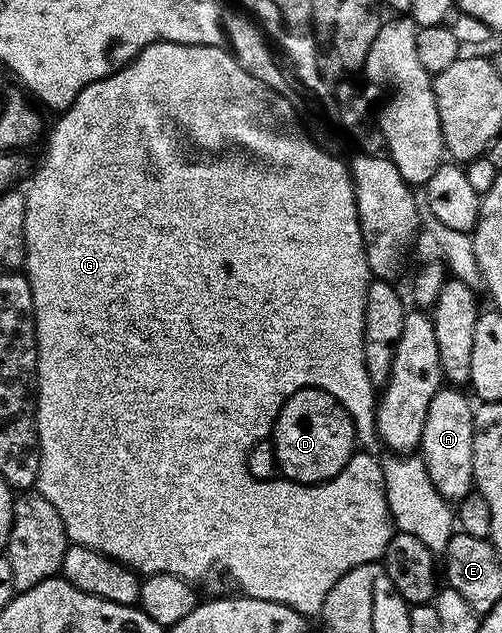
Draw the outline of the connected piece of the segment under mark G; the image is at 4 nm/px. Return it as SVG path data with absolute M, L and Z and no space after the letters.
M157 41L149 45L142 53L138 53L129 64L123 66L118 73L112 73L109 77L99 79L87 86L76 99L74 105L64 110L61 117L53 125L49 133L49 142L45 145L45 154L41 157L41 166L37 174L29 181L29 189L25 194L25 264L24 272L29 278L31 295L33 296L33 321L37 324L37 383L35 396L37 399L37 444L41 450L41 466L37 476L36 492L42 493L59 511L59 519L63 519L65 534L74 545L82 545L96 553L102 553L104 557L110 557L125 565L138 575L152 575L166 573L181 577L190 583L198 583L208 575L212 569L225 569L225 573L238 585L240 592L246 597L274 601L289 605L295 611L306 615L320 614L321 605L327 599L331 587L335 587L333 581L333 561L349 561L352 569L360 565L372 565L380 562L385 556L387 547L391 543L396 528L407 535L415 535L435 555L444 554L447 543L453 538L455 532L455 509L450 502L435 491L435 483L431 483L431 475L427 475L425 461L419 455L385 455L381 465L373 457L358 452L343 467L339 475L335 475L330 481L323 481L319 485L299 485L296 481L274 479L272 481L256 481L247 471L247 459L251 447L255 443L266 440L273 432L273 424L277 421L279 411L291 395L295 395L300 389L322 389L332 395L347 411L347 415L354 421L355 437L358 442L365 445L377 445L377 407L375 404L375 386L367 375L367 363L363 363L363 343L365 342L365 292L371 280L371 274L365 262L365 244L363 235L359 231L359 219L355 207L355 191L353 180L349 174L348 164L328 153L328 148L322 147L306 130L296 113L293 112L291 103L283 99L275 91L271 91L255 75L243 71L237 60L225 49L214 45L180 45L174 41Z

